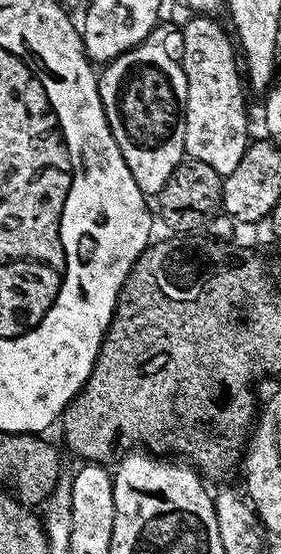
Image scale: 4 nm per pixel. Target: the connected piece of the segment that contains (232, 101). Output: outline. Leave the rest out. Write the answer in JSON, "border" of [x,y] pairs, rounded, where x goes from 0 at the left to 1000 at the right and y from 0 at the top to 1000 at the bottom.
{"border":[[[683,29],[683,34],[648,47],[648,110],[669,153],[655,197],[655,276],[690,289],[719,289],[719,296],[747,296],[762,310],[794,318],[847,303],[847,289],[861,289],[875,274],[890,244],[883,199],[868,193],[875,155],[847,117],[847,90],[819,61],[811,70],[808,58],[769,36],[754,29]]]}

